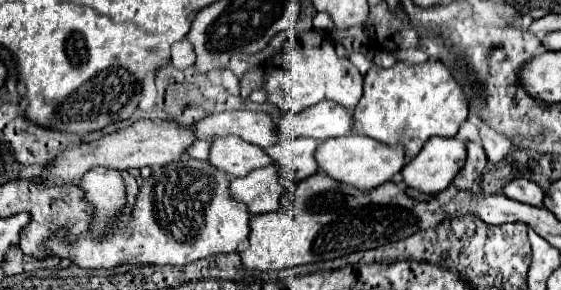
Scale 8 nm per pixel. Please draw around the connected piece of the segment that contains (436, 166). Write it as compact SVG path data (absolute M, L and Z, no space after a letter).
M432 137L422 151L402 169L406 187L440 193L444 191L466 163L466 143L450 137Z

